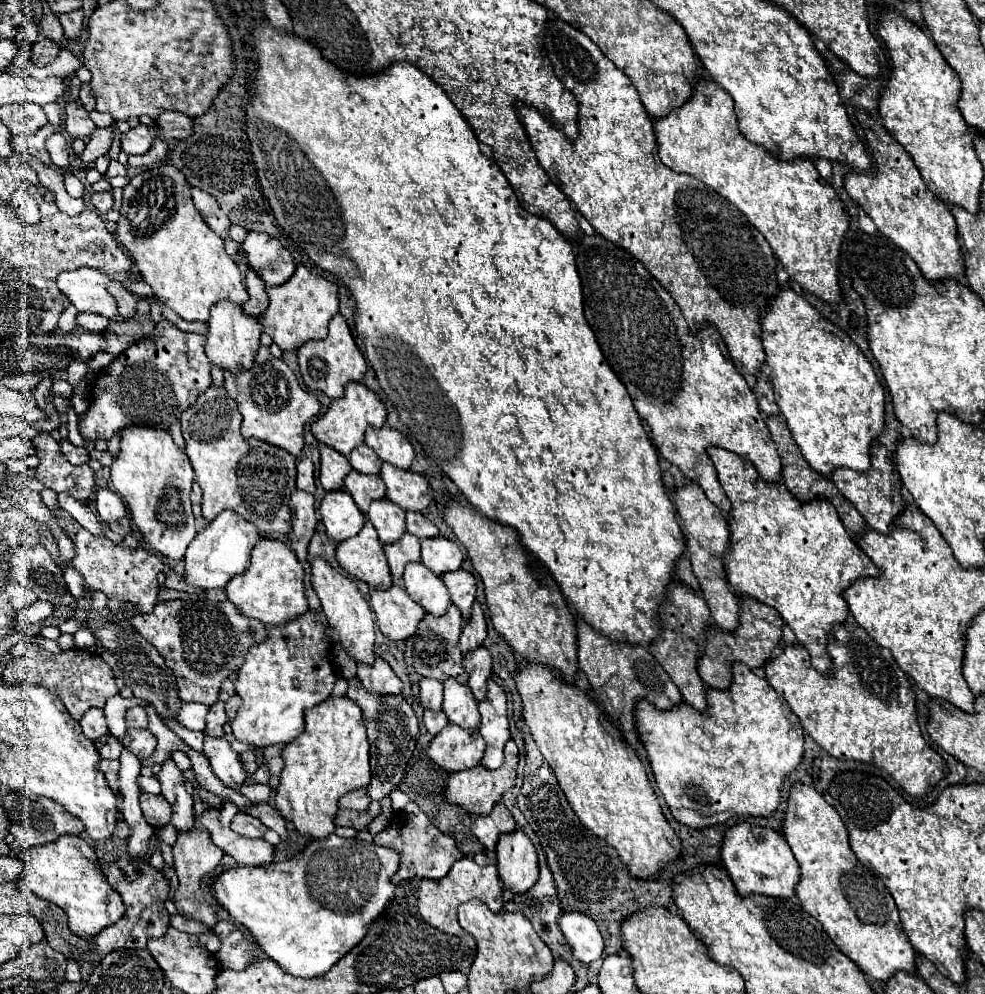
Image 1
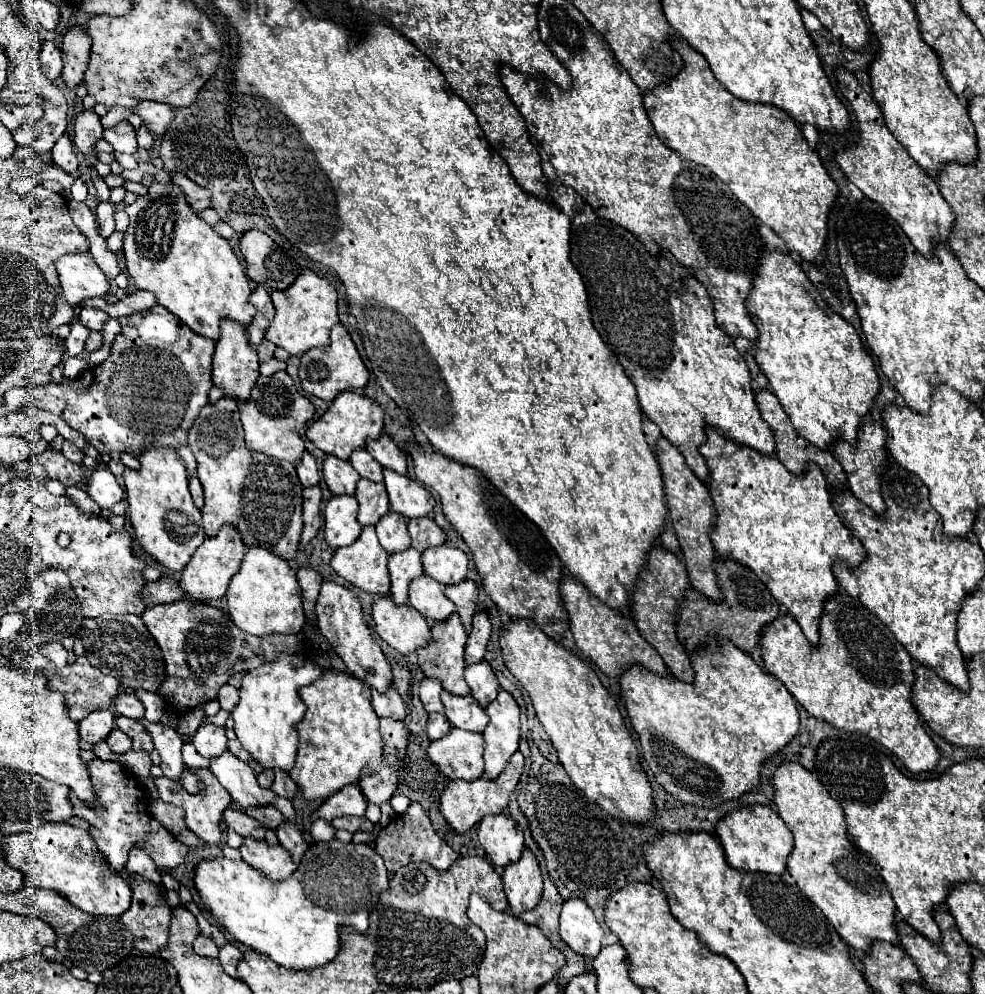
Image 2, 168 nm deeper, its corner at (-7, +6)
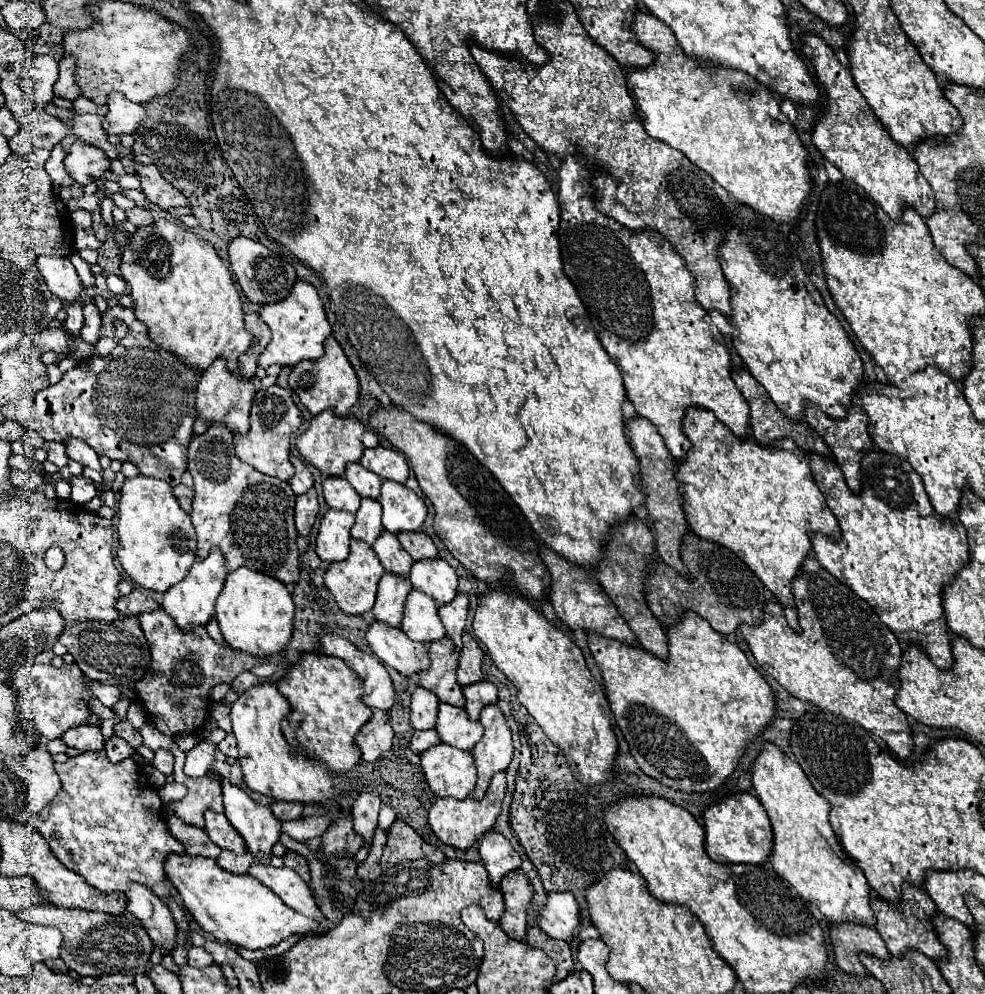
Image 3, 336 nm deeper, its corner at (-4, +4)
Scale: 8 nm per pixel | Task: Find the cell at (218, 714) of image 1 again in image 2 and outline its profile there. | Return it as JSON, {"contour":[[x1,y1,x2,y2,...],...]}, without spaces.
{"contour":[[200,725,200,729,192,735,190,739,196,747,196,751,206,757,206,759,214,759,220,757,220,753,226,751,226,735,222,727,216,725]]}

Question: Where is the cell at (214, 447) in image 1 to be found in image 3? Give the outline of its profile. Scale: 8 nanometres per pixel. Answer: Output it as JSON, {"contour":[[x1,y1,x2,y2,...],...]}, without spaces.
{"contour":[[213,423,203,435,193,435,187,447,189,471,195,479,195,497,191,509,191,521,197,531,197,557,203,559,211,547,221,547,227,559,227,569,233,571,241,565,249,565,257,571,265,571,281,583,295,583,299,575,299,551,295,545,295,493,287,481,265,475,255,467,243,463,235,455,233,431,223,423]]}

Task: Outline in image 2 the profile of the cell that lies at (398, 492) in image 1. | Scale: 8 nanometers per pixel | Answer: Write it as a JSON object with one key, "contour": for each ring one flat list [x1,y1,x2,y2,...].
{"contour":[[384,469,384,485,388,491,388,501,390,501,390,511,404,515,406,519,416,519,428,515,436,501,422,487,420,483,408,479,406,475,398,475,392,469]]}

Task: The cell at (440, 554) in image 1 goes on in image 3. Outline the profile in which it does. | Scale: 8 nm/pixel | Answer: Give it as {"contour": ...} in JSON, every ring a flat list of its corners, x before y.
{"contour":[[443,559,415,561,409,579,415,589,421,589,429,597,433,597,439,605,449,603,457,595,457,573]]}

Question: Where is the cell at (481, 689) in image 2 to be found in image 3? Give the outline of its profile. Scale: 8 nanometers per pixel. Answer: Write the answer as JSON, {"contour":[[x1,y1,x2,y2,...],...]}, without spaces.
{"contour":[[481,679,479,683,463,687,463,695,465,695,465,701,467,701,465,709,467,709,469,719,477,721,481,709,485,705,497,701,497,687,495,687,495,683,487,681,487,679]]}

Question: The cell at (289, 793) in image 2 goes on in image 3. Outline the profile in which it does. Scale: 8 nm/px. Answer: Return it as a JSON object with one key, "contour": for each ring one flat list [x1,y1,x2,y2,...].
{"contour":[[273,801,273,803,271,803,271,809,273,809,273,813,277,815,277,819,287,821,287,819,297,819,297,817,301,817,303,805,301,805,301,803,291,803,291,801]]}

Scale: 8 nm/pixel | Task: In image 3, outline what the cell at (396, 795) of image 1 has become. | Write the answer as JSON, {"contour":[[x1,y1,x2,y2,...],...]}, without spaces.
{"contour":[[383,805,383,807,381,807,381,813,379,813,379,827,387,831,387,829,393,825,395,819,397,819,397,811,395,811,393,807]]}

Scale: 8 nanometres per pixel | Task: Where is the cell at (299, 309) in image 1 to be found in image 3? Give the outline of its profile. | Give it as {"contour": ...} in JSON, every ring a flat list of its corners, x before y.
{"contour":[[297,281,291,289,291,293,279,301,261,305,259,309,261,319,269,325,273,337,267,349,259,355,259,367,269,367,273,363,279,365,297,365,303,359,317,359,323,355,323,341,331,335,331,323,327,321,323,301,317,295,317,289,307,281]]}

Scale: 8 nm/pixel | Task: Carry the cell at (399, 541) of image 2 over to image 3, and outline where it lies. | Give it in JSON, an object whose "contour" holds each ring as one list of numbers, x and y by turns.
{"contour":[[383,531,379,535,379,539,373,543,373,551,377,553,377,557,381,559,381,565,387,571,399,573,399,575,409,575,409,569,413,565,413,559,401,547,397,535,393,535,391,531]]}

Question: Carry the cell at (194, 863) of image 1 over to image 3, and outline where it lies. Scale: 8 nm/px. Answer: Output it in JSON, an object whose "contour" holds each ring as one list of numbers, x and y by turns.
{"contour":[[183,763,175,765,173,771,175,781,187,785,189,793,181,799,181,801,171,801,167,803,175,815,199,829,205,829,203,823,203,813,215,811,215,813,223,813,223,795,221,795,221,783,217,779,209,779,209,777,187,777,183,775]]}

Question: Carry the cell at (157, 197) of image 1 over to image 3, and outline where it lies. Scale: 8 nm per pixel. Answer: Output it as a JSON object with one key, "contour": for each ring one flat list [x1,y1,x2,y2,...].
{"contour":[[161,217,151,225,137,227,137,231,129,237,121,255,119,271,131,289,135,315,149,327,153,341,157,341,165,349,175,351,177,357,187,365,201,367,201,371,205,371,217,357,225,357,227,367,231,371,237,371,237,359,249,349,253,335,245,329,243,305,231,271,209,241,183,227,177,219]]}

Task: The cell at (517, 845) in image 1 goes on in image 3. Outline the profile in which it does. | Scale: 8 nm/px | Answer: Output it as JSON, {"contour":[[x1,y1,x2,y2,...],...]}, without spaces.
{"contour":[[515,869,501,881,499,889,505,897,505,911,499,925,509,937,523,941,527,935,527,909,533,903,533,885,521,869]]}

